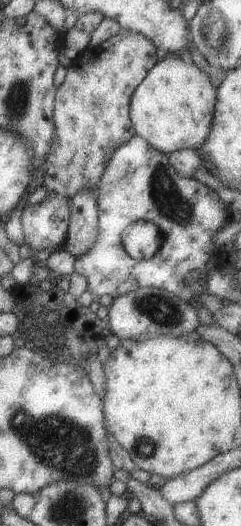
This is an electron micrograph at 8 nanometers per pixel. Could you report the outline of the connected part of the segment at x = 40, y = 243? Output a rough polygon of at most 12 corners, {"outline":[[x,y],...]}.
{"outline":[[52,193],[21,215],[33,251],[62,249],[70,198]]}

